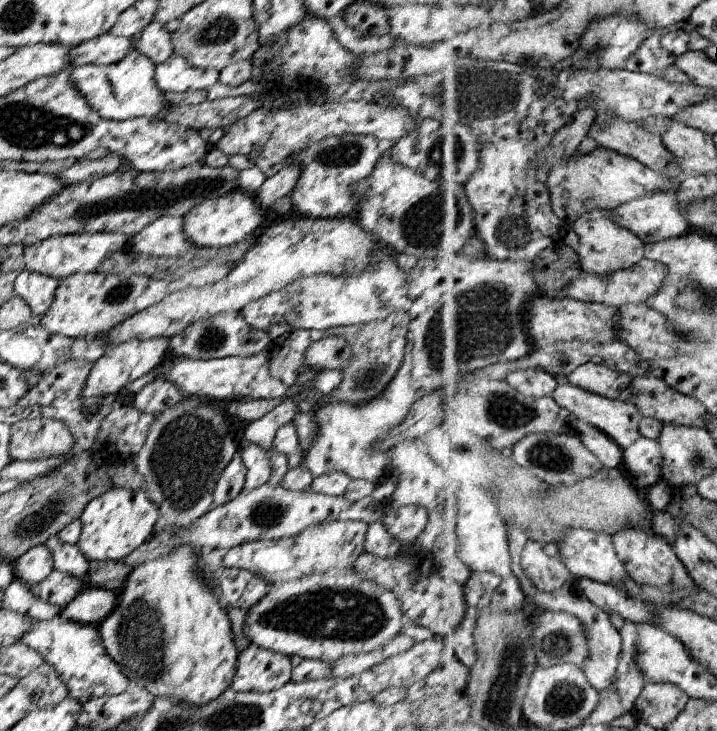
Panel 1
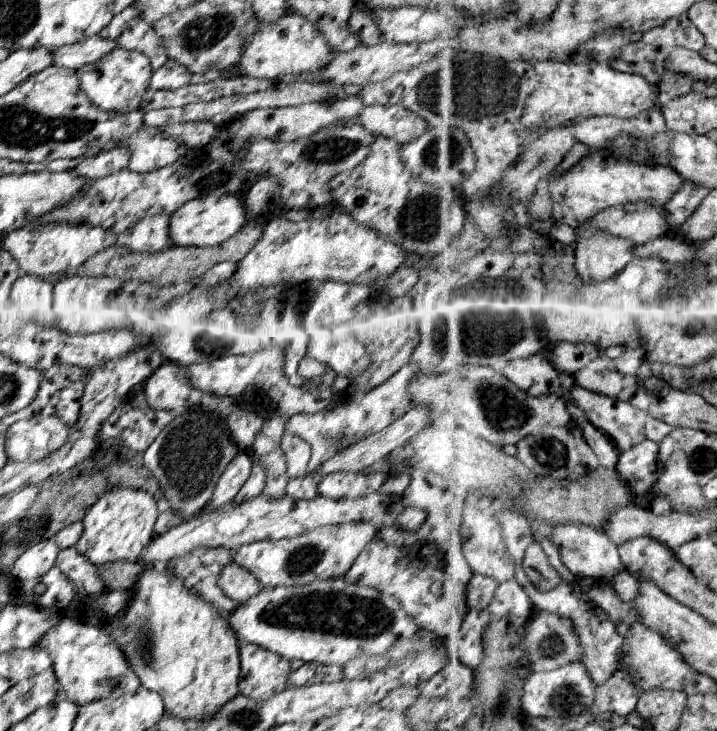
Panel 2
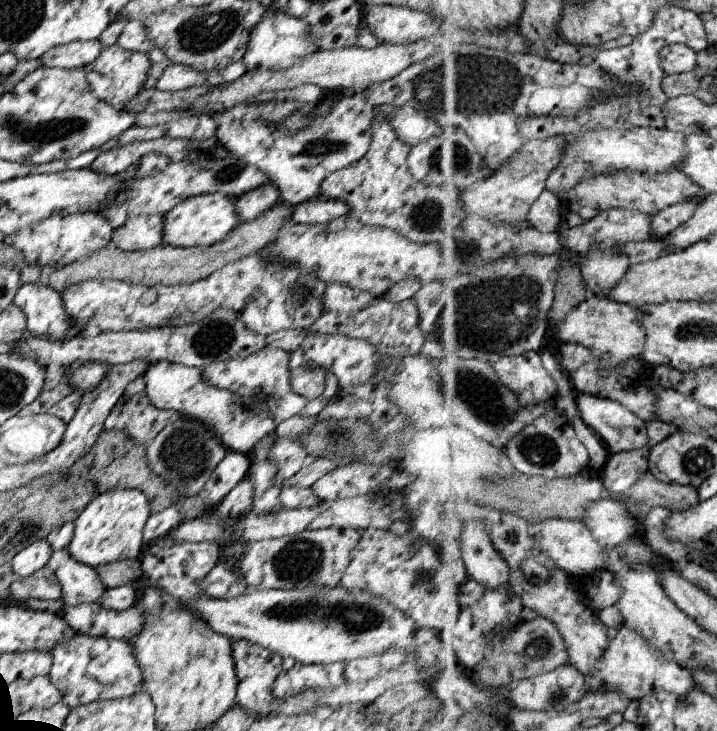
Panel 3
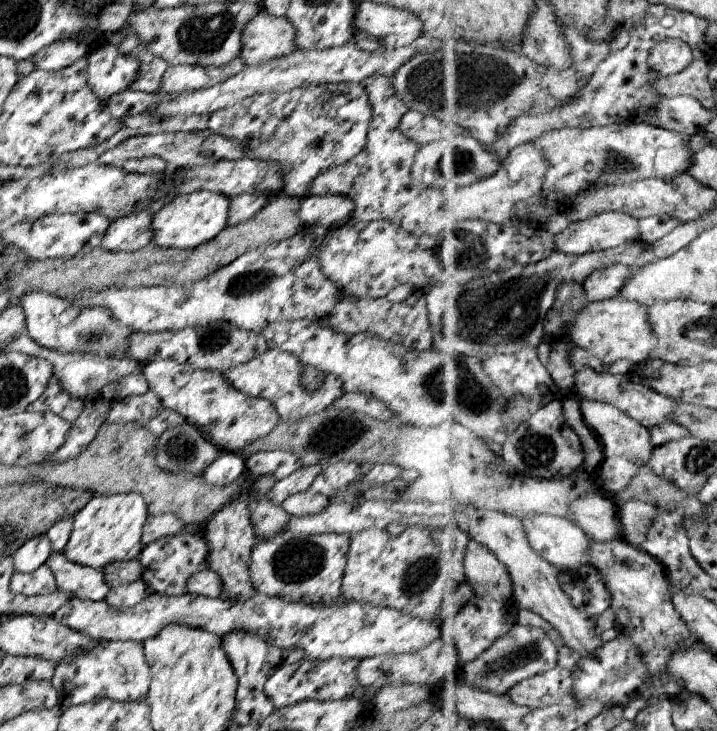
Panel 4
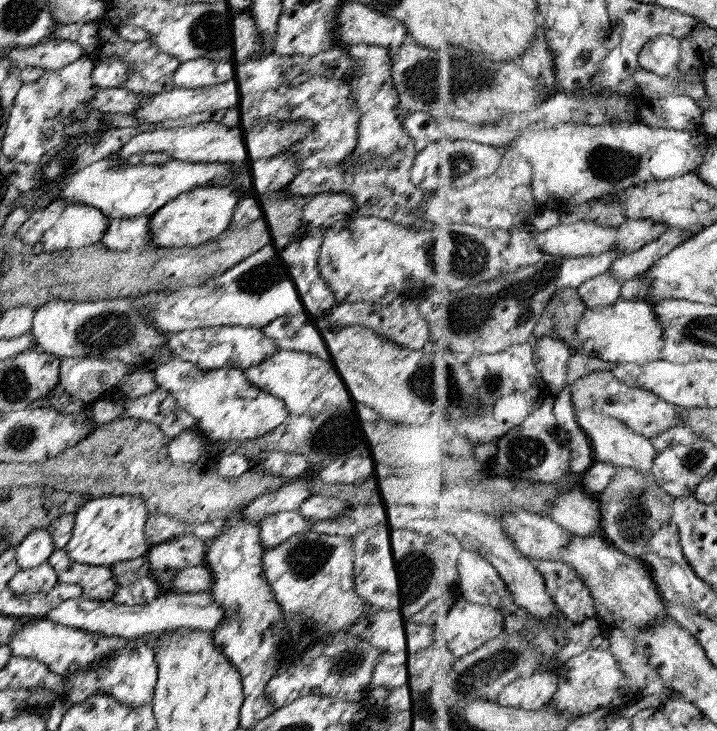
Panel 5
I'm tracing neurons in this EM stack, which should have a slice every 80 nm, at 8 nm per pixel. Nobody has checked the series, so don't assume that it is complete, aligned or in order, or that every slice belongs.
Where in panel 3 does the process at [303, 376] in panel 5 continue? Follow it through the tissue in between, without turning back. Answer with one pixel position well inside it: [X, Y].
[265, 375]

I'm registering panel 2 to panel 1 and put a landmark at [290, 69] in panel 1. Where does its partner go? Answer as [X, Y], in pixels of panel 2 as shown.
[286, 69]

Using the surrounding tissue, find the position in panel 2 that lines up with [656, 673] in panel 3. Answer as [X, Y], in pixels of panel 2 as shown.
[660, 673]

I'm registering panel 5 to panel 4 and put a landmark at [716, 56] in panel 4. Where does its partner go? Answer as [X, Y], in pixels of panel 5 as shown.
[713, 57]

